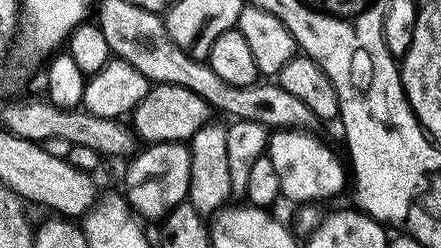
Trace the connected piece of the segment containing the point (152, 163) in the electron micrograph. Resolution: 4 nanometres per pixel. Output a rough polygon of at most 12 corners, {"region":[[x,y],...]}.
{"region":[[187,145],[145,147],[129,164],[126,199],[145,221],[188,200]]}

